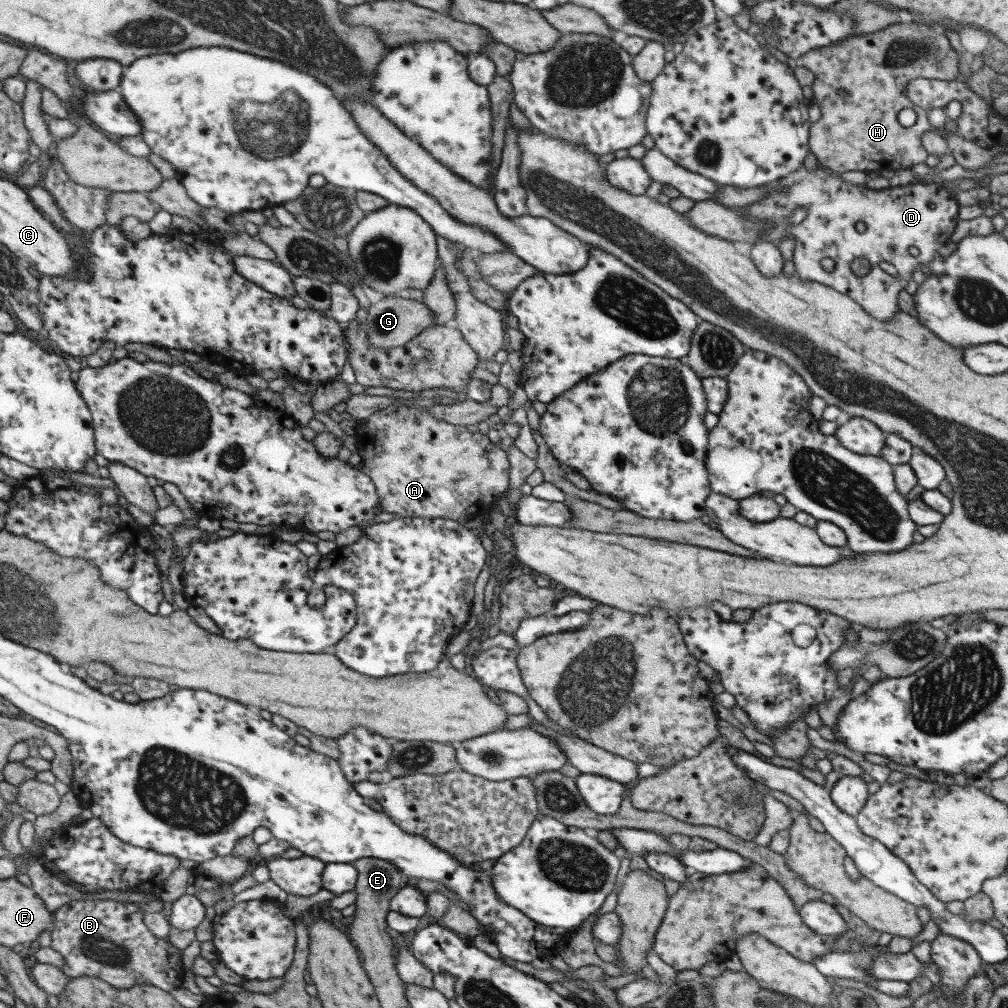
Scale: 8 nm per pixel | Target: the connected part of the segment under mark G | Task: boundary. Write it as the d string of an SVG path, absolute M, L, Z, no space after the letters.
M406 294L384 297L376 303L372 303L366 318L367 335L369 343L376 348L394 348L405 345L424 329L434 325L434 311L423 302L410 299Z

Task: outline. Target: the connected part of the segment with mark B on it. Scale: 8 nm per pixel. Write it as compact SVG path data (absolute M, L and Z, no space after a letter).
M112 899L107 900L80 900L80 901L72 901L60 908L57 908L53 911L53 921L54 926L51 929L51 947L58 953L60 953L65 959L67 966L63 966L62 970L70 977L79 977L79 976L91 976L96 977L97 979L102 979L106 981L109 985L119 989L127 989L134 985L152 985L162 990L170 992L174 987L181 986L182 978L184 973L186 972L185 966L181 963L181 950L176 949L168 938L156 938L150 932L150 929L145 925L143 921L144 912L134 905L134 903L129 902L118 902Z

